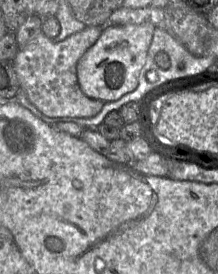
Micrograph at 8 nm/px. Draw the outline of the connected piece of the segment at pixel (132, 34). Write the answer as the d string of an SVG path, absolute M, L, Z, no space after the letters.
M149 22L102 27L97 41L78 60L76 74L84 95L109 102L118 100L137 87L156 27Z

